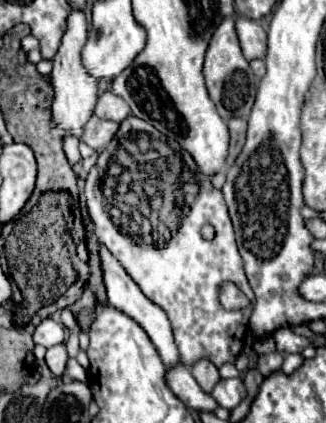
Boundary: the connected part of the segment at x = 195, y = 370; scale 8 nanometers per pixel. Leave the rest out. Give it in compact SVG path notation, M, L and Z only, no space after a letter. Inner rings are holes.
M207 359L197 361L197 363L191 367L191 375L195 377L195 381L199 383L199 387L201 387L205 393L211 393L211 389L213 389L213 387L217 385L217 381L221 379L217 367L213 367L213 363L209 363Z

